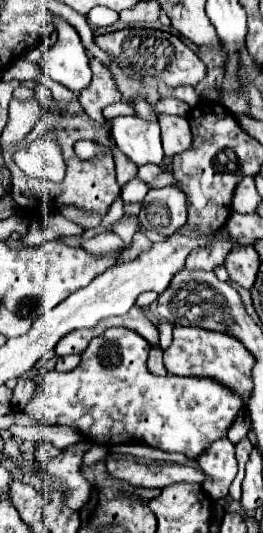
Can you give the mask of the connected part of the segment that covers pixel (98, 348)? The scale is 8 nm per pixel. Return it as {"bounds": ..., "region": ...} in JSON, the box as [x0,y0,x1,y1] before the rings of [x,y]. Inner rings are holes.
{"bounds":[25,327,241,459],"region":[[[111,327],[105,329],[99,337],[91,339],[89,347],[81,353],[81,363],[69,371],[51,370],[41,373],[35,381],[35,393],[25,405],[25,413],[37,417],[44,425],[65,425],[79,429],[87,439],[95,439],[101,445],[117,443],[145,443],[161,451],[177,451],[187,459],[197,459],[209,445],[221,437],[227,437],[229,427],[235,423],[241,411],[241,399],[235,393],[229,393],[223,385],[217,385],[209,379],[195,377],[155,377],[147,371],[147,355],[151,345],[137,337],[131,329]]]}

